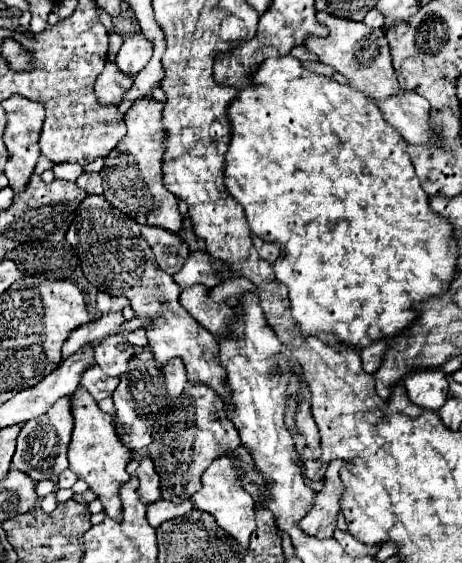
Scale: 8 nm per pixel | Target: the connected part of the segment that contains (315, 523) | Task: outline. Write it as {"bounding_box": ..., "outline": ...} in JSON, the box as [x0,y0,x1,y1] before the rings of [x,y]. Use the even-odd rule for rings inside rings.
{"bounding_box":[297,461,345,539],"outline":[[[333,461],[327,467],[323,489],[315,495],[311,509],[297,525],[305,535],[319,537],[319,539],[333,537],[333,531],[337,529],[337,515],[341,511],[341,505],[339,505],[339,469],[341,467],[345,467],[343,461]]]}

